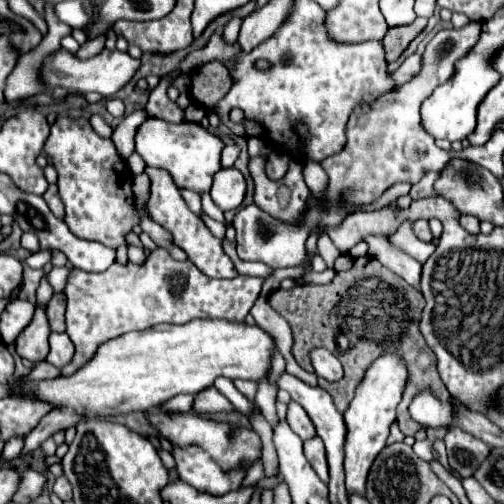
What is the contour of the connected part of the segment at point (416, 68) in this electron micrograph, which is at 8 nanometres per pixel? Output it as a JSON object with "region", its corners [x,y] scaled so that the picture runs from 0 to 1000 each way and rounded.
{"region":[[[819,107],[796,127],[788,143],[776,143],[776,151],[788,167],[804,167],[804,163],[815,163],[831,143],[835,143],[835,111]]]}

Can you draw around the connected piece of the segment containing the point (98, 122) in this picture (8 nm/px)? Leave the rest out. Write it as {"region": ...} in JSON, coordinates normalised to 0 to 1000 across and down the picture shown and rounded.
{"region":[[[181,230],[181,238],[177,238],[177,242],[181,242],[185,258],[188,258],[200,274],[220,274],[220,262],[224,262],[224,258],[208,246],[208,238],[204,238],[200,230]]]}

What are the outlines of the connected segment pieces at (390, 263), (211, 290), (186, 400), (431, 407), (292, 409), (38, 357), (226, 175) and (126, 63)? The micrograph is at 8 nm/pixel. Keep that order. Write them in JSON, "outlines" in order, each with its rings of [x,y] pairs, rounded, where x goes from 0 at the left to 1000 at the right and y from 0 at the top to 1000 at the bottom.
{"outlines":[[[[732,464],[720,472],[732,484],[732,504],[752,516],[764,532],[808,556],[808,563],[831,571],[831,552],[835,552],[837,524],[804,504],[800,496],[784,492],[768,468],[760,464]]],[[[308,492],[284,524],[224,524],[200,544],[145,532],[133,583],[133,663],[149,683],[141,722],[121,730],[121,746],[149,742],[173,722],[192,690],[260,655],[288,655],[308,643],[371,643],[387,631],[446,631],[486,639],[498,607],[514,591],[518,552],[470,548],[462,556],[419,556],[383,520],[351,520],[327,492]]],[[[357,782],[325,800],[321,806],[329,813],[371,817],[379,813],[385,796],[385,782]]],[[[839,774],[823,786],[819,802],[812,806],[812,817],[819,833],[831,841],[843,841],[851,849],[883,849],[899,845],[899,825],[903,825],[903,794],[895,790],[891,798],[871,798],[859,778]]],[[[581,794],[569,802],[569,841],[597,865],[597,873],[613,873],[617,865],[625,865],[625,845],[613,833],[609,817]]],[[[73,607],[62,643],[34,667],[34,702],[62,718],[89,714],[97,698],[97,671],[101,651],[89,623],[89,607]]],[[[442,333],[427,345],[423,369],[419,369],[419,393],[423,401],[442,417],[462,417],[482,401],[486,389],[486,353],[470,333]]],[[[117,95],[113,103],[97,107],[85,123],[85,163],[97,175],[125,171],[145,183],[196,183],[204,194],[220,194],[268,151],[276,131],[280,131],[280,119],[268,119],[256,107],[236,103],[236,99],[228,99],[228,103],[204,99],[200,107],[192,107],[177,119],[157,119],[145,107],[137,107],[133,99]]]]}

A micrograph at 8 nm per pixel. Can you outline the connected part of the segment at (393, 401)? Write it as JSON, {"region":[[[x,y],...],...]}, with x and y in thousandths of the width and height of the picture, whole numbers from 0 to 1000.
{"region":[[[760,702],[752,706],[724,738],[716,762],[708,766],[704,790],[685,813],[685,841],[692,845],[688,881],[685,881],[685,960],[688,976],[720,976],[720,960],[728,952],[728,937],[752,893],[764,889],[764,873],[772,865],[772,845],[784,837],[784,810],[796,798],[812,738],[804,714],[792,702]]]}

